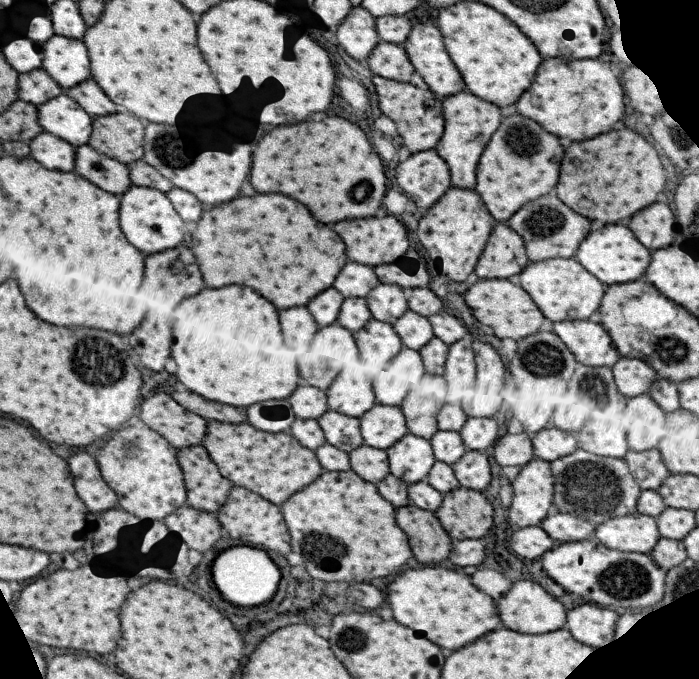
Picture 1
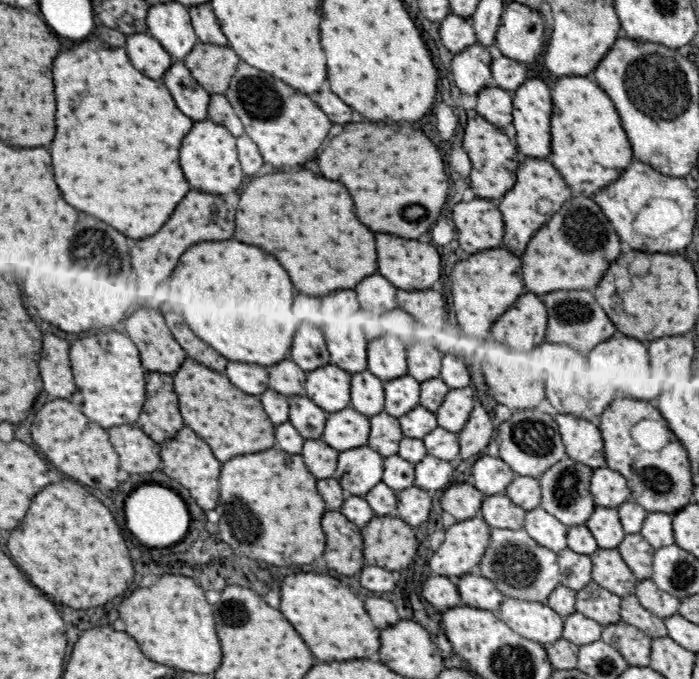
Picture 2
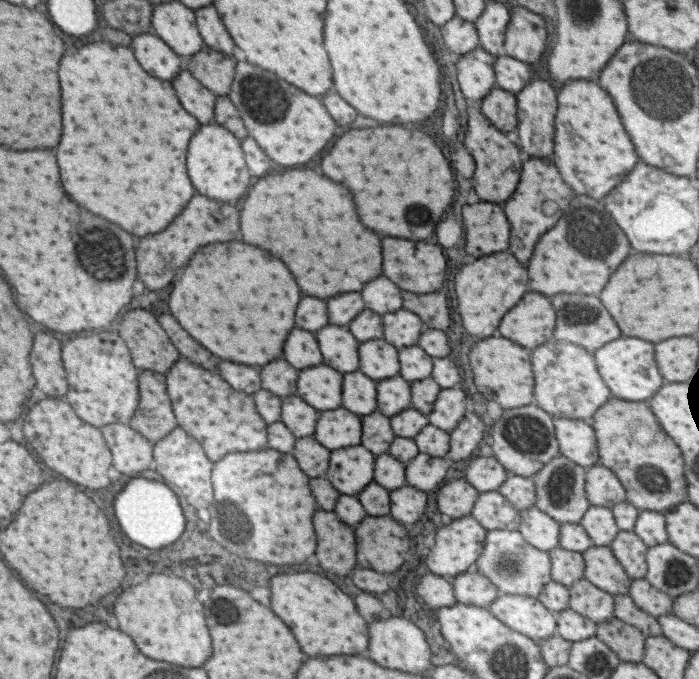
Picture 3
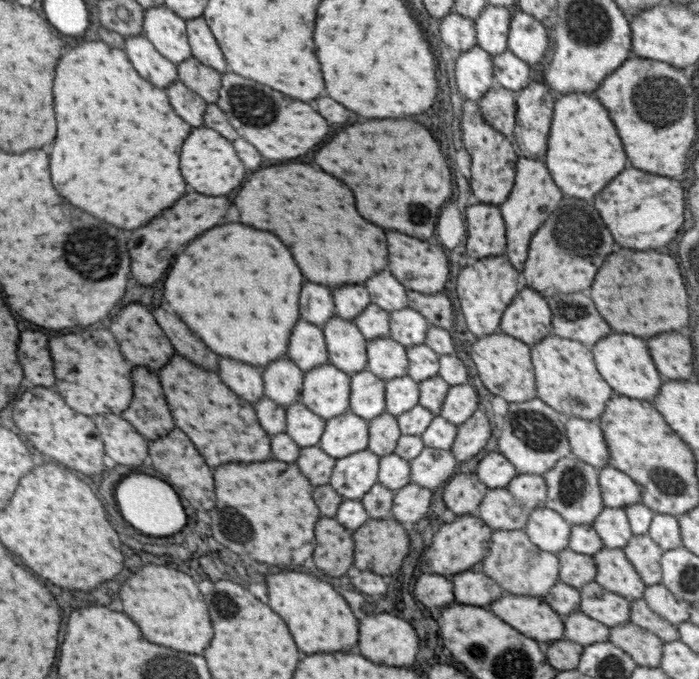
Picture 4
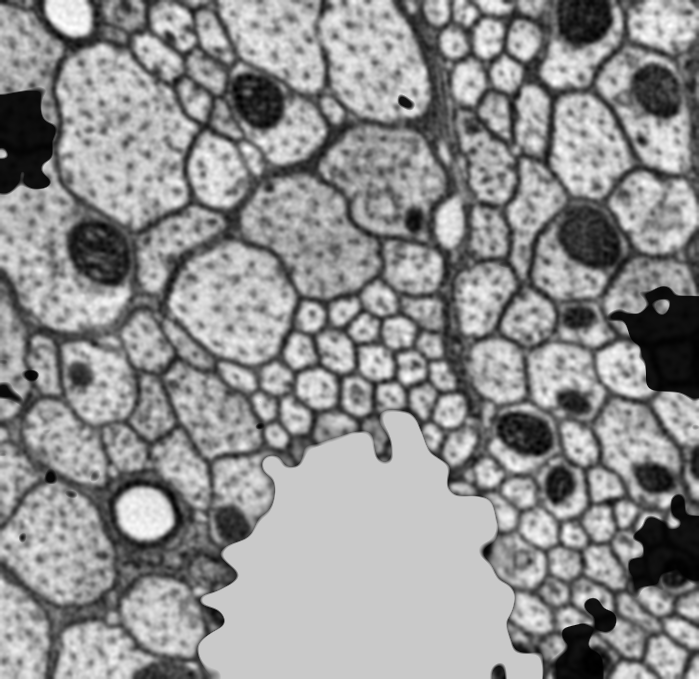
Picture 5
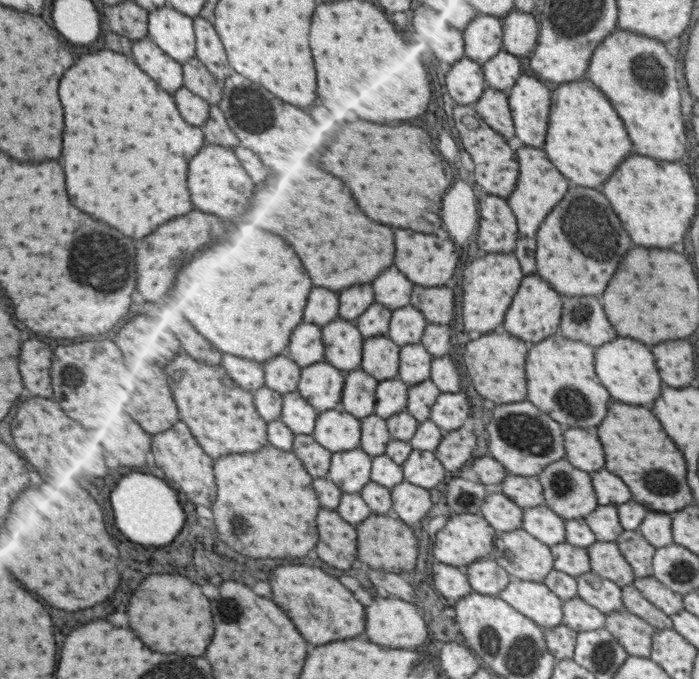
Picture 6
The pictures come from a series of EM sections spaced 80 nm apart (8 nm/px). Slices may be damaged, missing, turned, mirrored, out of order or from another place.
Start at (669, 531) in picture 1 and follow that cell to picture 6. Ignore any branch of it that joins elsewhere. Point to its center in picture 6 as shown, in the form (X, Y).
(577, 614)

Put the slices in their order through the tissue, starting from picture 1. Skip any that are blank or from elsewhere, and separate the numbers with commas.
1, 2, 3, 4, 5, 6

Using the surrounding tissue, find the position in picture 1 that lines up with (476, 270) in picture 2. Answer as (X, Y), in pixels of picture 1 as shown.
(439, 222)

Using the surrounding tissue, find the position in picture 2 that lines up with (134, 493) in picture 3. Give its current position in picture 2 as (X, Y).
(141, 494)

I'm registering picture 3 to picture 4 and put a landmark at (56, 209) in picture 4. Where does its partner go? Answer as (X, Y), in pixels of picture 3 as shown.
(64, 206)

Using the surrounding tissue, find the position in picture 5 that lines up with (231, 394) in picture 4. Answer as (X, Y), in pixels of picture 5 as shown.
(229, 389)

